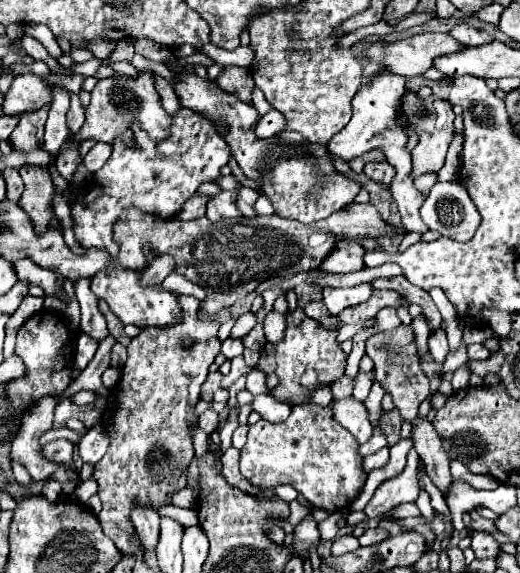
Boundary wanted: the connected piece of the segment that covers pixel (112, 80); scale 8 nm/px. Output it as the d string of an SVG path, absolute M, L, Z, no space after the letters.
M144 71L140 77L108 77L100 79L98 85L92 89L92 101L86 107L86 121L84 127L74 135L74 143L80 143L84 139L104 141L112 143L112 139L132 139L132 123L138 123L142 131L148 131L150 139L168 139L168 123L172 123L172 117L164 111L160 95L154 89L154 79L148 71Z

